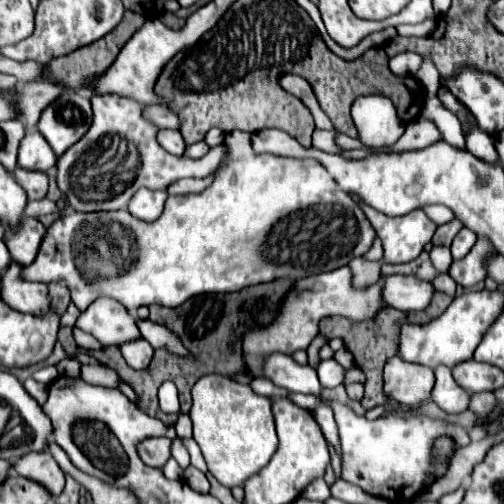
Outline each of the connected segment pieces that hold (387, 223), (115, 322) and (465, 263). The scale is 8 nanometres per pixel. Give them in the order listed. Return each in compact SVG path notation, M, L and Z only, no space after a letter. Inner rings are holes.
M356 195L351 197L366 213L376 235L380 237L384 245L384 261L388 263L414 261L438 229L438 225L422 209L414 210L406 217L388 217L360 203Z
M108 297L96 299L84 313L80 313L76 327L94 335L104 347L122 345L140 337L134 317L130 317L124 305Z
M478 237L476 245L472 247L472 251L462 257L452 261L448 275L462 287L474 287L478 283L484 283L484 279L488 277L488 263L490 259L498 257L498 249L488 243L486 237Z

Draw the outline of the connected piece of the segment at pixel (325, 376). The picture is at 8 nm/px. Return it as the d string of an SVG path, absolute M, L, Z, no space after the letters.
M334 359L320 361L316 371L318 371L318 379L320 379L322 387L336 387L336 385L340 385L344 381L344 371Z

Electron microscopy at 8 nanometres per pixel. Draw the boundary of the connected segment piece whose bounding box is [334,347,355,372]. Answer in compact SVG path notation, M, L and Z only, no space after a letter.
M345 347L334 353L334 358L342 365L346 372L355 367L353 356Z

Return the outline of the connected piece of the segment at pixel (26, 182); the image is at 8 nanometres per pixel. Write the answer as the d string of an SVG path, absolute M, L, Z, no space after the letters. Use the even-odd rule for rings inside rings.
M16 169L14 177L18 181L20 187L24 187L24 191L28 193L28 199L44 199L48 193L48 175L40 173L40 171L26 171L26 169Z

